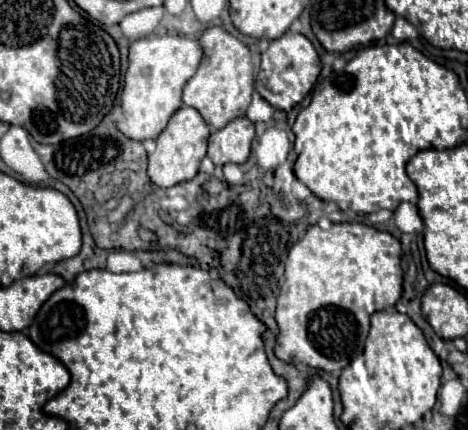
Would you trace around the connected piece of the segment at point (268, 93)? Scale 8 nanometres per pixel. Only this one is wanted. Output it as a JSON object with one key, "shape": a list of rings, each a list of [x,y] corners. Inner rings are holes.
{"shape":[[[287,31],[283,37],[273,39],[267,51],[261,55],[261,69],[255,79],[255,89],[275,109],[291,111],[313,89],[319,73],[321,73],[321,63],[311,41],[301,33]]]}

